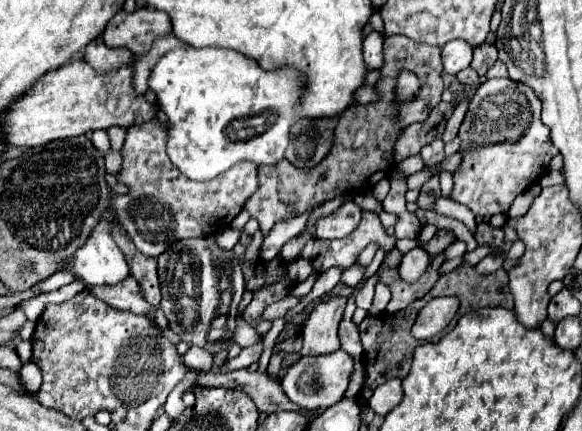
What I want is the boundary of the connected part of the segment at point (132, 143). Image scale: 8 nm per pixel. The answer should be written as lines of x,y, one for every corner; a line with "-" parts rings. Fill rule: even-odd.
156,118
148,124
128,128
122,146
124,164
118,180
126,184
130,192
126,196
112,192
112,210
118,214
118,222
124,226
136,248
144,256
152,258
158,258
160,252
164,252
164,248
168,248
174,240
218,236
230,228
244,202
258,188
258,170
254,164
236,164
236,168
230,168
216,180
194,184
168,160
166,134
166,126
162,126

